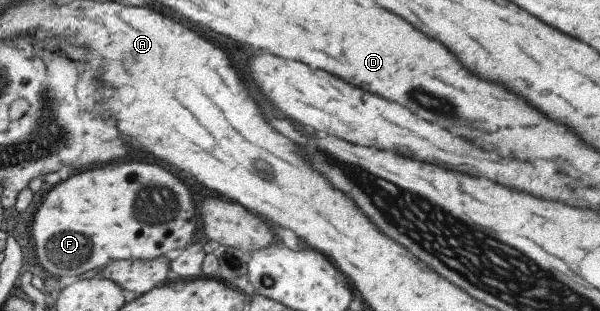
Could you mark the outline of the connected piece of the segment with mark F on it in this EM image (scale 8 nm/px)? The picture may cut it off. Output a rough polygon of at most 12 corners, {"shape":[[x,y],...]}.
{"shape":[[169,170],[61,179],[29,233],[75,277],[187,247],[199,215]]}

